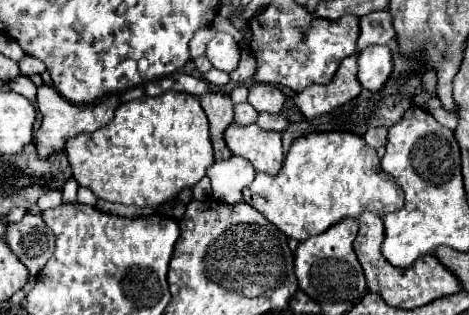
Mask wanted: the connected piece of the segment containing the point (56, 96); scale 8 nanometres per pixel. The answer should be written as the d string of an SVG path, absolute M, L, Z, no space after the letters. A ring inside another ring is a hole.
M40 86L38 88L38 98L36 98L36 104L38 104L38 112L42 114L42 126L40 130L34 134L34 144L38 148L38 156L46 158L50 156L52 152L58 152L62 150L64 142L74 138L78 132L94 132L106 124L110 124L114 120L114 112L116 108L120 106L120 94L118 94L118 100L116 96L104 96L102 100L98 102L88 102L88 104L72 104L68 102L60 92L56 92L52 86Z

